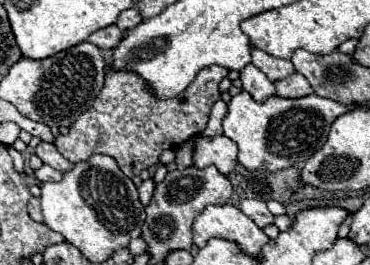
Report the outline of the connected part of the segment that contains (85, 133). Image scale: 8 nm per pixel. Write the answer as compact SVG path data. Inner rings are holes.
M219 65L205 67L179 97L159 101L151 95L147 83L135 73L107 71L105 85L93 107L69 127L67 135L55 137L55 147L71 163L87 161L87 157L93 153L103 153L113 157L127 177L139 175L141 169L159 163L163 149L183 145L185 141L203 133L213 103L221 99L219 81L227 77L227 73L229 71Z

